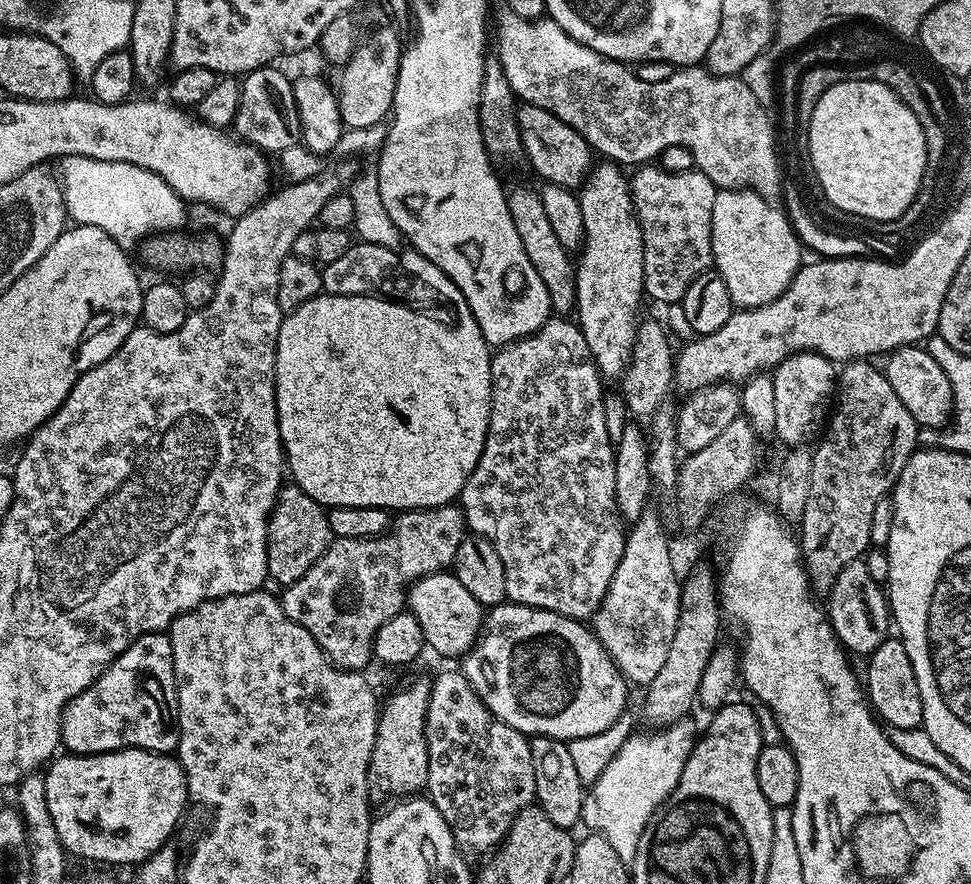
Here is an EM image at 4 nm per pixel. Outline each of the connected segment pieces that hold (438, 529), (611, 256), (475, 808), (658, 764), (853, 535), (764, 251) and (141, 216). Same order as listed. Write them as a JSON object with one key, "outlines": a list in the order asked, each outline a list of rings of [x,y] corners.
{"outlines":[[[[455,503],[441,508],[414,508],[404,510],[391,521],[388,531],[381,536],[366,538],[336,538],[317,561],[293,584],[283,589],[282,603],[286,614],[298,626],[310,630],[314,642],[338,668],[360,672],[373,659],[372,643],[382,622],[390,622],[394,614],[405,611],[406,593],[417,580],[435,572],[451,569],[456,561],[458,546],[466,535],[463,508]]],[[[600,162],[593,167],[578,192],[580,209],[582,210],[582,226],[584,242],[579,249],[576,264],[576,307],[575,323],[582,330],[582,338],[586,338],[586,346],[590,346],[591,361],[596,365],[605,381],[619,381],[624,375],[626,366],[632,357],[632,347],[636,337],[636,326],[640,312],[640,299],[645,299],[644,290],[644,247],[642,246],[642,230],[634,210],[632,189],[629,177],[624,176],[625,169],[615,162]]],[[[463,671],[440,672],[432,680],[426,710],[426,738],[428,739],[427,799],[431,800],[446,818],[456,847],[476,848],[481,858],[487,858],[500,847],[516,815],[535,801],[534,762],[530,758],[530,740],[524,733],[502,722],[484,705],[482,698],[470,686]]],[[[684,717],[676,723],[652,730],[650,734],[632,733],[585,793],[581,816],[583,825],[602,834],[624,863],[632,862],[643,830],[682,776],[698,738],[698,728],[696,732],[692,719]]],[[[867,359],[850,360],[839,369],[834,407],[822,432],[824,437],[812,454],[810,490],[806,494],[806,510],[798,522],[798,539],[811,591],[820,598],[831,593],[838,574],[842,574],[846,565],[861,559],[868,551],[872,544],[870,521],[874,519],[874,506],[891,493],[906,462],[918,448],[918,426],[914,418],[910,418],[910,410],[902,406],[883,371],[872,364],[875,363]]],[[[726,188],[717,191],[714,198],[712,262],[722,282],[726,282],[726,290],[730,290],[730,298],[737,309],[760,308],[764,304],[774,302],[774,298],[778,298],[791,286],[796,271],[802,266],[802,259],[800,260],[802,243],[793,228],[792,221],[780,208],[779,212],[772,203],[769,197],[759,196],[750,188]]],[[[65,156],[59,161],[58,180],[62,185],[64,196],[64,210],[69,217],[73,216],[76,224],[98,226],[98,230],[106,230],[114,242],[118,242],[125,250],[137,247],[145,238],[162,232],[180,230],[185,227],[184,219],[188,212],[185,201],[181,200],[169,184],[158,174],[146,170],[130,162],[102,162],[98,158],[85,156]]]]}

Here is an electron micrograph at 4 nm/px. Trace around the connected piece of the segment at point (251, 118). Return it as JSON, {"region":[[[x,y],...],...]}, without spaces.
{"region":[[[265,66],[247,73],[240,80],[240,101],[232,128],[244,143],[253,144],[265,154],[279,154],[288,147],[299,145],[298,106],[294,102],[290,76],[279,72],[276,66]]]}

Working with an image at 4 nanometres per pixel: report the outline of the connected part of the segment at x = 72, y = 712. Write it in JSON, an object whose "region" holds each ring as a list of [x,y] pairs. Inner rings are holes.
{"region":[[[148,632],[144,636],[139,636],[130,645],[130,647],[125,650],[122,654],[118,654],[118,658],[113,660],[111,664],[108,665],[107,668],[104,669],[103,674],[95,680],[95,682],[89,686],[86,690],[82,690],[82,694],[78,694],[76,697],[71,700],[67,706],[64,707],[64,717],[62,718],[62,726],[60,727],[60,738],[63,744],[63,747],[67,749],[69,753],[75,754],[77,756],[94,756],[97,752],[117,752],[120,748],[126,748],[126,742],[132,742],[130,738],[140,738],[140,742],[142,742],[142,748],[145,748],[148,752],[163,752],[165,754],[175,753],[176,743],[180,741],[180,738],[174,738],[168,730],[164,730],[162,726],[174,726],[176,725],[176,692],[170,692],[170,686],[164,686],[164,684],[176,684],[176,679],[174,678],[174,658],[172,657],[172,644],[168,641],[167,635],[164,632]],[[164,692],[164,696],[168,696],[168,698],[160,698],[158,696],[158,700],[164,700],[164,702],[158,702],[158,706],[154,706],[154,696],[156,694],[162,694]],[[110,714],[112,714],[112,718],[116,718],[118,720],[118,724],[116,724],[116,730],[110,734]]]}

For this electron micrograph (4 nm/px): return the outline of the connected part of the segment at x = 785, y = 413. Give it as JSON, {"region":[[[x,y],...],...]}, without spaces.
{"region":[[[795,352],[790,358],[776,365],[772,372],[774,382],[775,437],[780,438],[786,446],[800,446],[823,427],[836,390],[836,368],[833,361],[817,352]]]}

